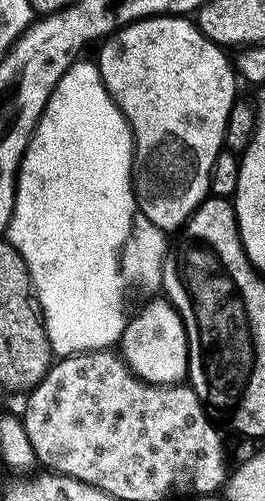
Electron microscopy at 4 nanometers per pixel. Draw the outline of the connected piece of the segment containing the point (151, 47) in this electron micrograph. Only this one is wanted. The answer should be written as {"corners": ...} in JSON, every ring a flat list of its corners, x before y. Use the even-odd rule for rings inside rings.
{"corners":[[157,16,150,20,139,20,130,24,128,28,122,28,114,36,110,37,102,45,103,53,97,57,99,73,103,75,103,84,109,90,109,94,115,99,115,105,127,115,131,123,131,133,135,135,135,197,139,203,139,210,157,226,164,234,178,233,191,219,195,212,211,196,211,175,217,158,225,151,223,144,227,140,227,127,231,124,231,111,235,108,235,99,239,96,239,84,236,69,232,57,219,45,213,43,205,34,201,34,198,23,190,19,177,16]]}

